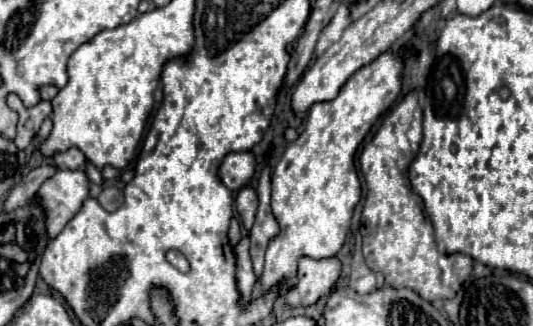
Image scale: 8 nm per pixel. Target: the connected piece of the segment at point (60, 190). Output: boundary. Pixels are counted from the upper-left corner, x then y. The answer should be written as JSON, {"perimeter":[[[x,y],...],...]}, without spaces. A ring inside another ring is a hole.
{"perimeter":[[[59,169],[41,185],[39,195],[47,213],[47,233],[53,239],[89,197],[89,179],[81,169]]]}

